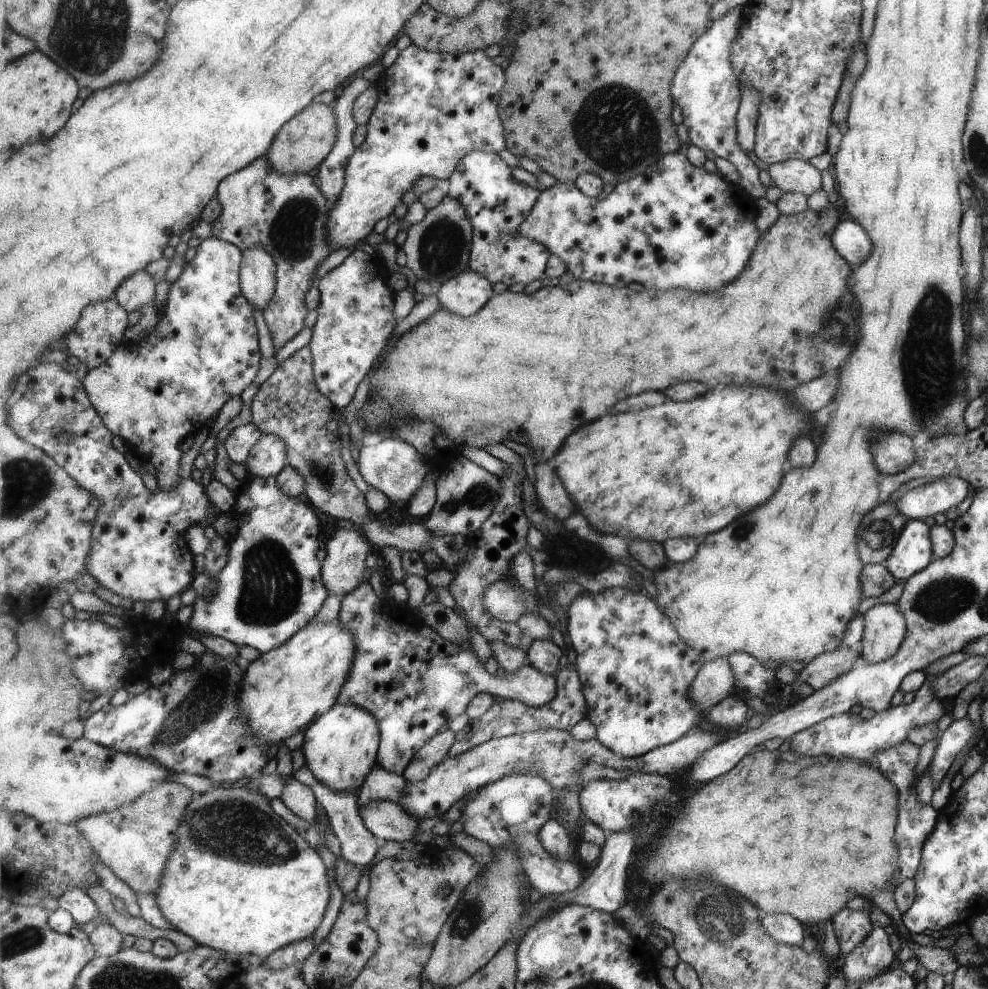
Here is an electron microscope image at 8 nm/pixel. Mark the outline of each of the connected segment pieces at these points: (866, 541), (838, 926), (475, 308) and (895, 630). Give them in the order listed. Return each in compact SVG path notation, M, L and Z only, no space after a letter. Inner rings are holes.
M933 478L909 480L897 490L893 490L885 502L881 502L861 516L861 522L857 528L857 544L855 544L861 564L882 564L883 560L889 556L896 542L897 528L907 520L903 514L895 510L895 500L903 492L929 482L933 482Z
M863 898L863 901L863 904L866 903L864 910L849 910L845 907L832 917L833 935L839 945L841 955L849 952L871 932L869 907L873 905L867 898Z
M470 270L445 282L438 290L440 308L461 318L477 314L495 294L493 284L483 274Z
M876 604L863 614L863 635L858 645L861 663L876 664L900 649L905 620L897 604Z

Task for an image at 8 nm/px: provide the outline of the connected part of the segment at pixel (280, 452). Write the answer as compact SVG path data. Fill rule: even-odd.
M275 434L264 435L243 464L248 477L277 477L288 466L287 446Z

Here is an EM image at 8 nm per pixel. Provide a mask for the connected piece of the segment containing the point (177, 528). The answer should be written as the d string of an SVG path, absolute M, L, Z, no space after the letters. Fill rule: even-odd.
M41 363L35 370L25 374L25 378L21 378L21 382L14 386L5 401L5 408L2 409L8 424L21 439L49 454L79 484L79 488L87 490L99 500L101 506L97 510L97 526L91 536L91 538L97 538L97 544L92 544L91 556L87 560L88 574L95 578L99 586L134 601L163 602L172 596L180 596L192 586L197 575L195 554L191 552L185 535L194 525L202 528L211 527L220 513L211 504L200 482L195 482L191 477L193 462L197 456L203 454L201 446L209 438L211 428L205 426L203 430L199 430L199 433L193 437L194 442L190 450L184 452L184 458L181 460L183 480L179 488L171 492L169 490L165 492L159 488L153 491L145 486L143 478L133 470L134 468L131 468L129 460L115 450L113 432L109 430L96 407L93 406L84 382L79 380L73 372L67 372L60 364Z

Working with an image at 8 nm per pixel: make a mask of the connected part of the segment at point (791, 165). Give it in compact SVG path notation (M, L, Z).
M785 160L768 166L768 174L778 188L807 197L821 189L821 174L809 162Z

